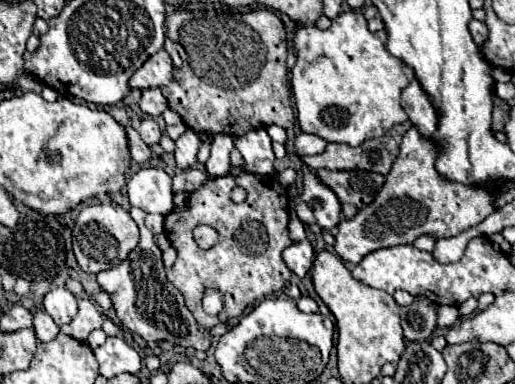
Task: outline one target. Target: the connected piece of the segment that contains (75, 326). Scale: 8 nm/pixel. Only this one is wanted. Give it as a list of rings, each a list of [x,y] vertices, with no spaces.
[[[80,299],[78,301],[77,317],[71,319],[71,323],[61,326],[61,333],[77,339],[77,341],[85,341],[87,335],[99,325],[103,323],[103,315],[98,307],[90,299]]]

